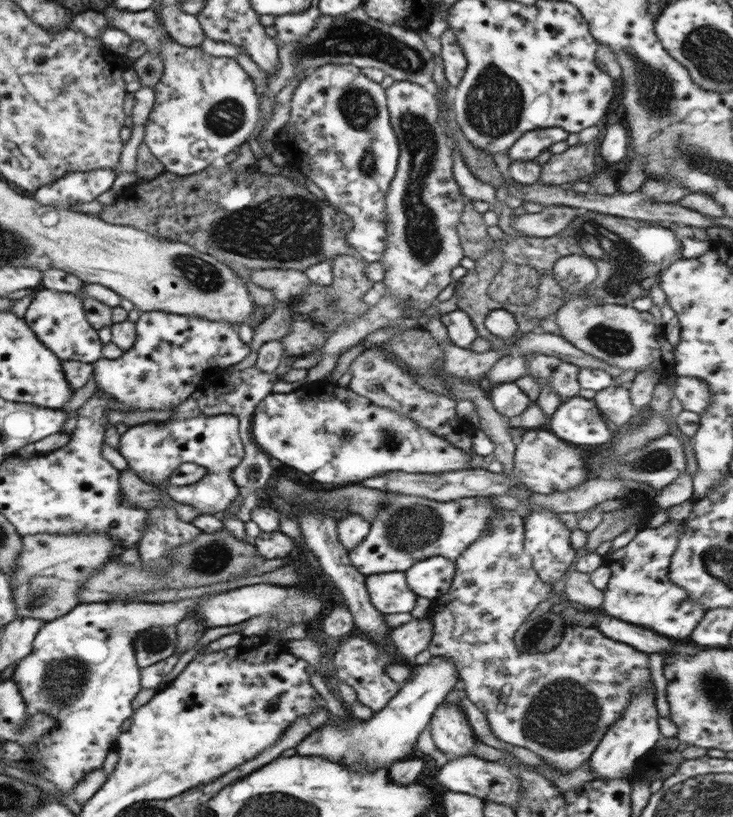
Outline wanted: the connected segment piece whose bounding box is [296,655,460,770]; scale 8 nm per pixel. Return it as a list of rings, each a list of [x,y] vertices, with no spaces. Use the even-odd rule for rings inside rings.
[[[438,655],[432,657],[429,663],[413,664],[411,668],[412,678],[400,687],[382,710],[374,712],[370,720],[364,721],[354,716],[333,718],[297,744],[298,754],[321,756],[356,770],[384,768],[388,764],[413,758],[419,732],[429,726],[436,707],[444,702],[444,697],[455,688],[460,677],[455,664]]]

